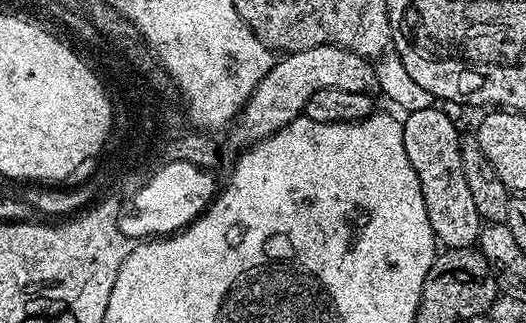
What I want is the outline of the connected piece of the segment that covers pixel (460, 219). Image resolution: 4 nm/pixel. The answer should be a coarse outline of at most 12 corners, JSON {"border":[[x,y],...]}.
{"border":[[433,105],[403,116],[426,217],[471,247],[482,220],[462,173],[462,135]]}

